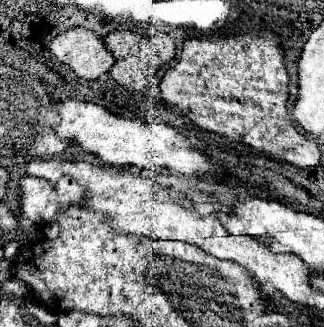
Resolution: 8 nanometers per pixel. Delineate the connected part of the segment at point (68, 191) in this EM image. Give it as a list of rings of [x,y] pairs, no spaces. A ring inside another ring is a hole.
[[[23,177],[21,191],[21,215],[33,223],[51,223],[61,209],[85,199],[83,187],[67,177],[61,177],[55,185],[47,179]]]

